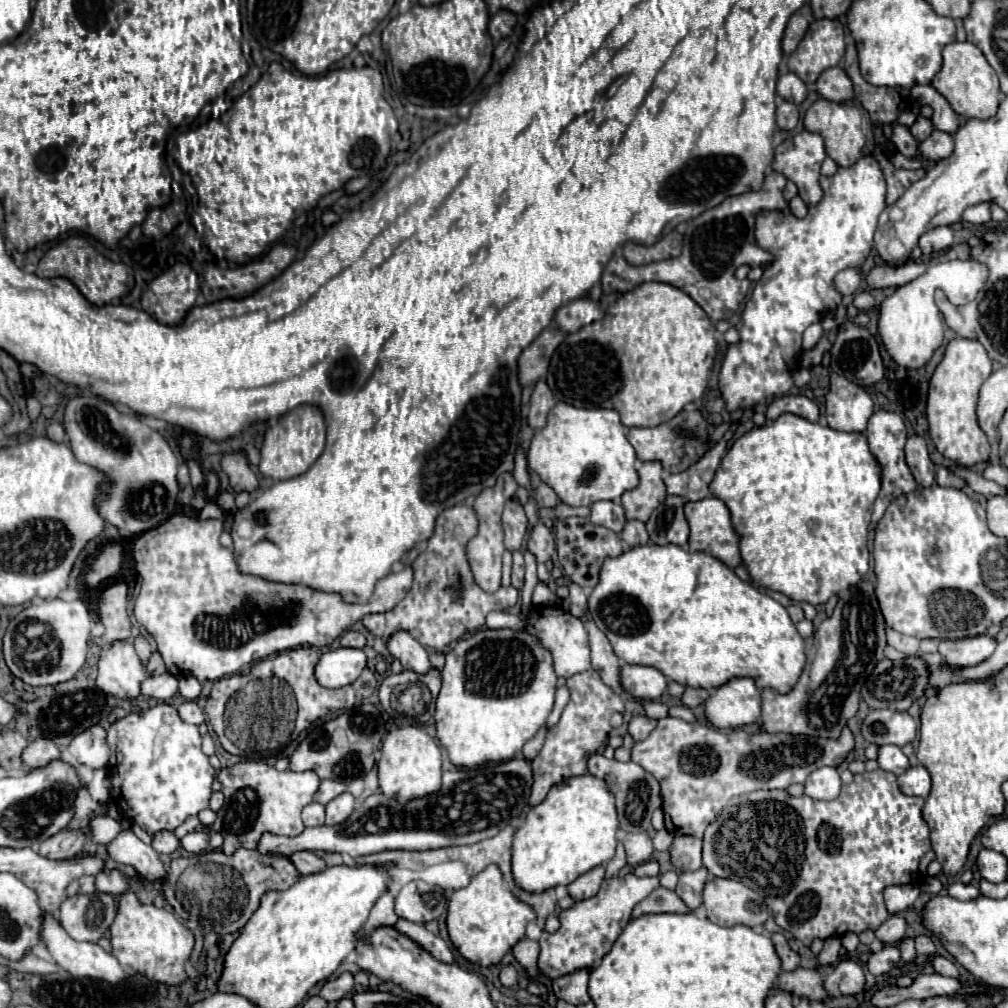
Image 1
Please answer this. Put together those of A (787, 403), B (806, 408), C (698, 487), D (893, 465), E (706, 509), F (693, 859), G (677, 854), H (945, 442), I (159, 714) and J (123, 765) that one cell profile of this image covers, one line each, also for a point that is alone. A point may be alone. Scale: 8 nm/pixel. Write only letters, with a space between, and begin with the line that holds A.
A B
C
D
E
F G
H
I J

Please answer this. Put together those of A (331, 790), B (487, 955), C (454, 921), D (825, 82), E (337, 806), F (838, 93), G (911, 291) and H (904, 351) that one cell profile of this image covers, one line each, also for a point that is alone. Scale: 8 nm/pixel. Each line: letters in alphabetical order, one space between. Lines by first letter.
A
B C
D F
E
G H

